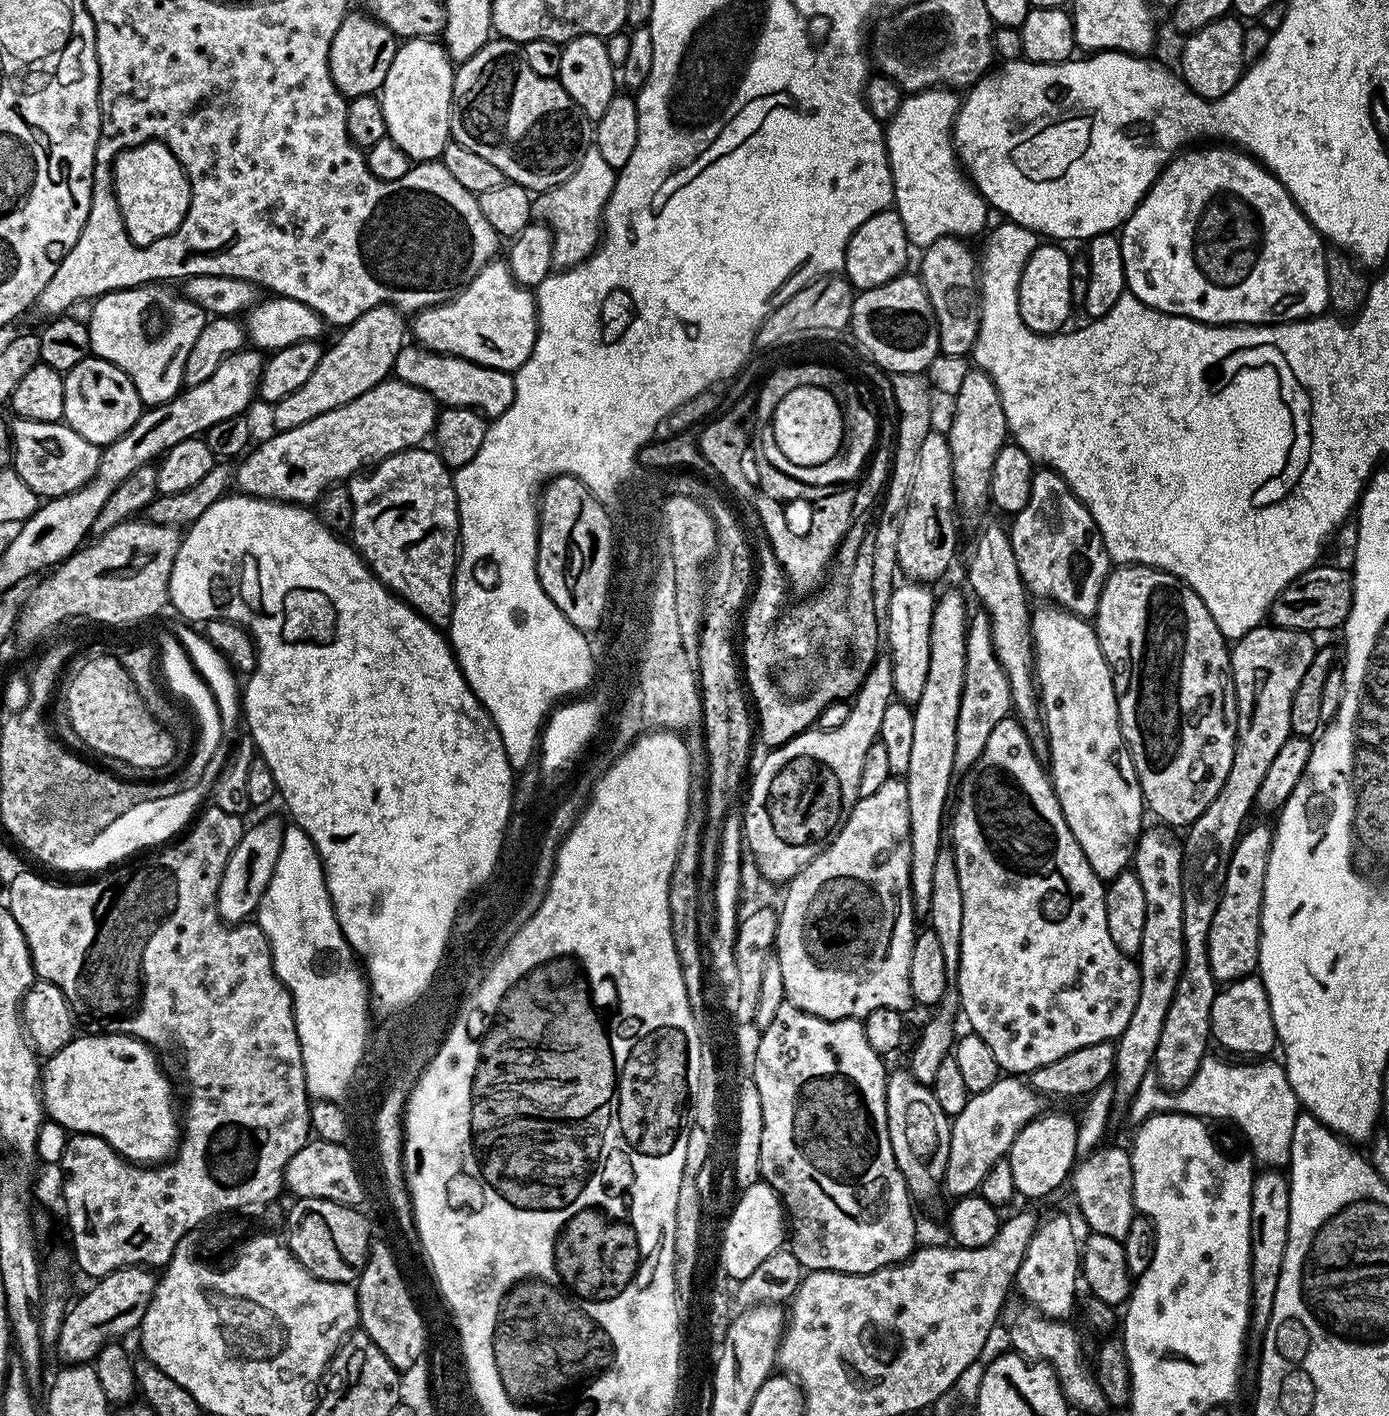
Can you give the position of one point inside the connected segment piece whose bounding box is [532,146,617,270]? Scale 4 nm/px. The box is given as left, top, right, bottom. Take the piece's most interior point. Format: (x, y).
(574, 210)

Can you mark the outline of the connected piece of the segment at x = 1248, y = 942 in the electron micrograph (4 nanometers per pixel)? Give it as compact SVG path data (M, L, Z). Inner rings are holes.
M1264 824L1245 827L1240 833L1226 870L1222 902L1210 925L1210 970L1221 985L1251 976L1260 967L1260 915L1264 905L1266 866L1270 862L1273 829Z

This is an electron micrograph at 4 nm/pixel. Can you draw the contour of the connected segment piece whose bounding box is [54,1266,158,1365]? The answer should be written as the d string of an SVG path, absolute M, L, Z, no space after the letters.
M144 1266L119 1268L99 1277L96 1284L76 1305L64 1314L62 1330L56 1339L55 1351L60 1351L65 1365L92 1364L104 1349L106 1341L116 1342L127 1332L135 1333L156 1293L157 1273Z

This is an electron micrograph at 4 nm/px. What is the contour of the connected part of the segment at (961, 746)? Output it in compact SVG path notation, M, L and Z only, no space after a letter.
M980 610L968 621L966 634L966 678L962 682L962 706L958 706L958 734L954 737L954 773L969 772L982 758L982 750L986 750L986 741L998 722L1009 719L1013 711L1010 682L1002 670L1002 662L998 662L998 654L994 654L992 631L988 621L988 613Z

